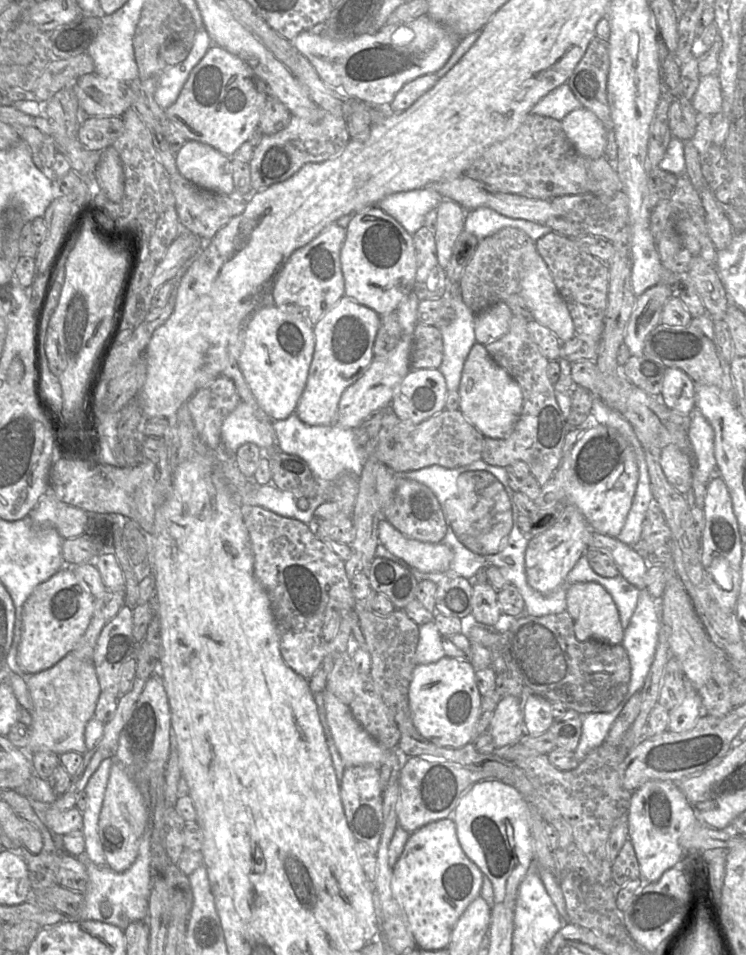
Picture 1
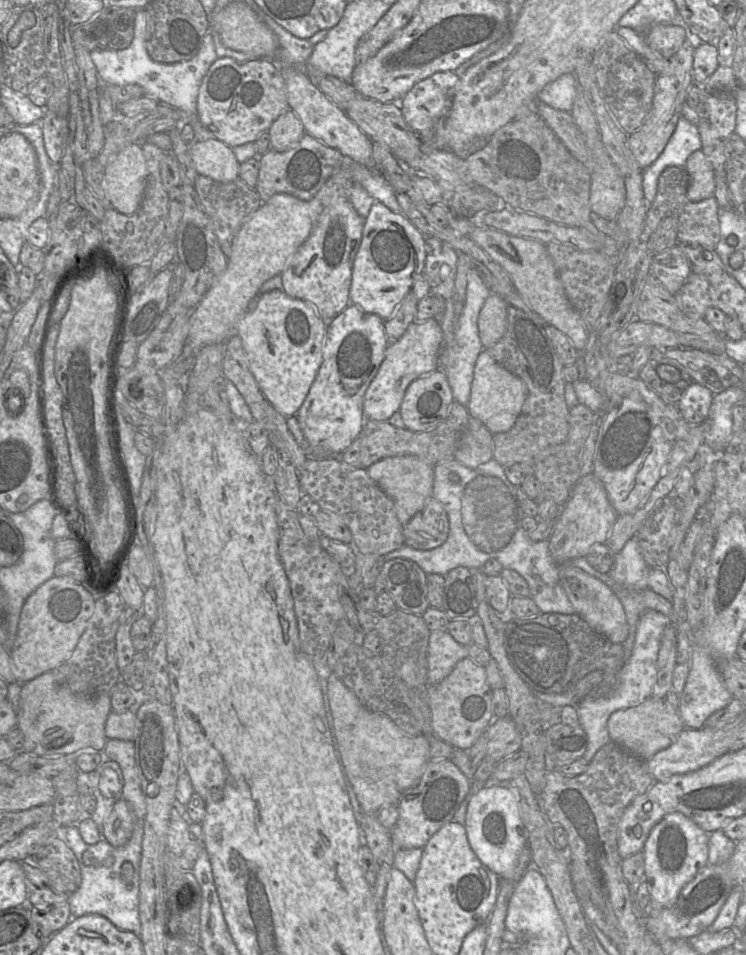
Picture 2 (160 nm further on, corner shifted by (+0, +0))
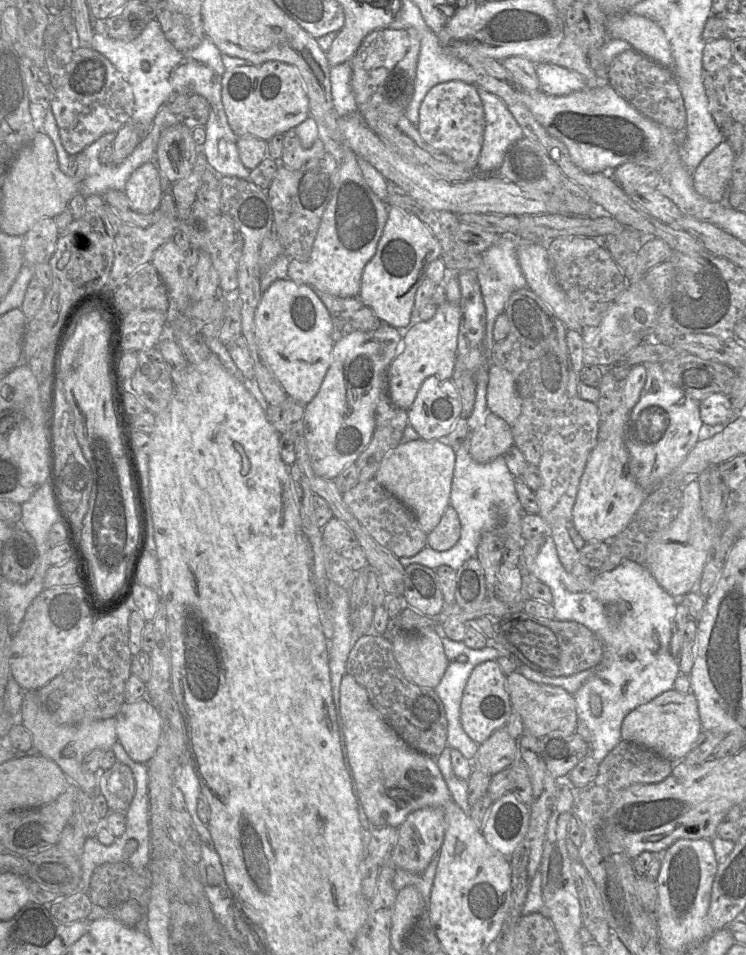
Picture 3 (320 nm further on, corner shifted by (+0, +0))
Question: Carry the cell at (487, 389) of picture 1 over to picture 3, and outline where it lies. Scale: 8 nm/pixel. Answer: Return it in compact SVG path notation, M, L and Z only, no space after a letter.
M493 363L488 365L488 384L486 392L489 411L513 426L522 411L516 381L512 373Z

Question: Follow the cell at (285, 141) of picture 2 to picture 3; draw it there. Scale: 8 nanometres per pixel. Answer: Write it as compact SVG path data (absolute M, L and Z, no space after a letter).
M295 130L284 133L283 152L280 158L282 166L289 170L298 170L310 159L319 157L326 152L322 141L318 138L310 148L304 148Z

